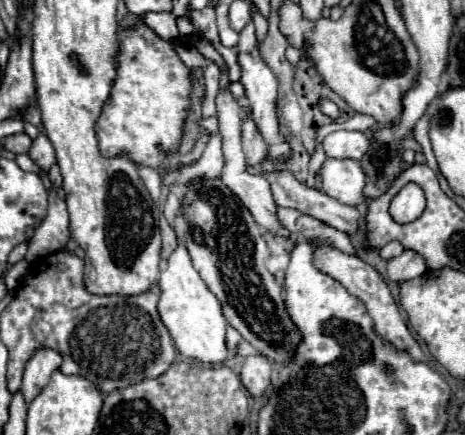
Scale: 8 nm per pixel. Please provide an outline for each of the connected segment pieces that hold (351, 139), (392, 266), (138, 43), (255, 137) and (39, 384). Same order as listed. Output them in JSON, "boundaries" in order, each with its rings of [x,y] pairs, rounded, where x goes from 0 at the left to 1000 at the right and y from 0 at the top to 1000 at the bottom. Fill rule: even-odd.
{"boundaries":[[[[718,301],[697,324],[697,347],[718,366],[774,366],[791,347],[791,315],[774,301]]],[[[869,577],[865,586],[834,600],[834,641],[843,651],[869,651],[916,628],[908,591],[890,577]]],[[[310,34],[301,44],[254,71],[254,154],[249,154],[249,182],[241,186],[237,223],[228,228],[219,246],[219,264],[206,278],[206,310],[211,310],[211,338],[224,361],[254,361],[271,356],[284,366],[297,384],[323,384],[335,393],[353,389],[353,366],[361,356],[383,352],[387,324],[396,315],[396,287],[400,274],[413,260],[413,205],[417,205],[417,168],[409,154],[391,145],[391,136],[378,122],[374,94],[353,94],[340,85],[314,53]]],[[[538,260],[525,269],[520,278],[520,338],[525,338],[525,356],[529,356],[529,370],[538,379],[559,379],[568,366],[572,366],[572,352],[576,352],[576,338],[559,310],[559,301],[551,297]]],[[[86,802],[52,848],[52,876],[47,876],[47,908],[56,931],[69,926],[69,917],[103,885],[112,853],[120,853],[133,834],[133,821],[125,807],[112,802]]]]}

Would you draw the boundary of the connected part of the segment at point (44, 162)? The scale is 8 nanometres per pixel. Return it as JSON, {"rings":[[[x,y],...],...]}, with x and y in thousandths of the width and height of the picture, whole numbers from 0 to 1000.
{"rings":[[[86,306],[73,324],[69,324],[69,338],[60,347],[60,356],[77,370],[77,379],[86,379],[95,393],[108,389],[108,379],[120,370],[120,356],[116,356],[116,338],[108,329],[108,320]]]}

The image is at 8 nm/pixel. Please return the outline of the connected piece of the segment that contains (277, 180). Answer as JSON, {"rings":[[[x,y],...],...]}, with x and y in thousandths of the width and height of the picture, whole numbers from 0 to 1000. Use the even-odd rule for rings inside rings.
{"rings":[[[581,398],[576,421],[602,476],[628,476],[662,490],[740,536],[761,536],[770,522],[770,480],[735,471],[684,434],[667,434],[632,411],[624,398]]]}

